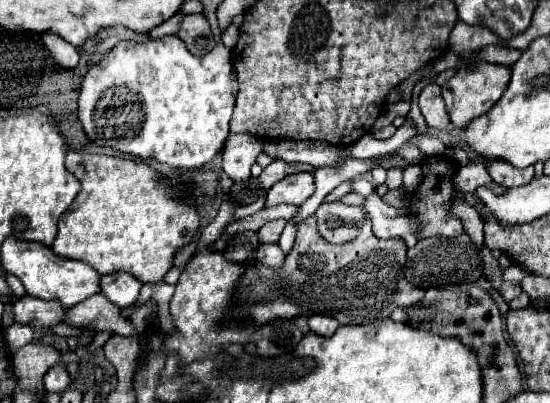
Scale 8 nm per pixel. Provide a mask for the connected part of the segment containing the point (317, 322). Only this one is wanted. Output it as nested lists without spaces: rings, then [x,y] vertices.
[[[321,314],[311,316],[307,324],[309,324],[311,332],[315,332],[315,334],[319,334],[319,336],[331,336],[331,334],[337,330],[337,326],[339,326],[339,322],[335,322],[335,318],[321,316]]]

